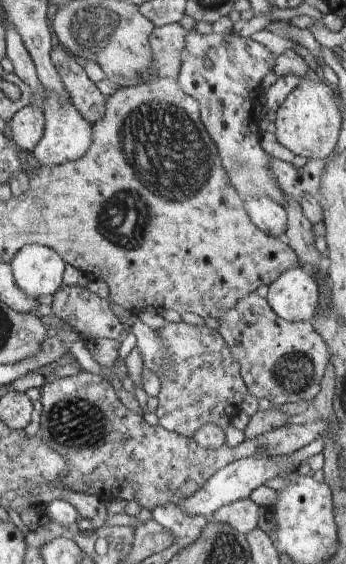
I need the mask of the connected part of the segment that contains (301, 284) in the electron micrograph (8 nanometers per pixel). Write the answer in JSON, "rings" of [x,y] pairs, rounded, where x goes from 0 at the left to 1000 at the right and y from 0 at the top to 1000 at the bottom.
{"rings":[[[873,473],[835,475],[775,507],[777,521],[769,532],[801,560],[835,571],[905,569],[925,546],[925,518],[902,486]]]}

